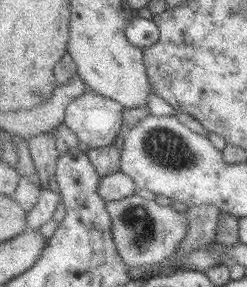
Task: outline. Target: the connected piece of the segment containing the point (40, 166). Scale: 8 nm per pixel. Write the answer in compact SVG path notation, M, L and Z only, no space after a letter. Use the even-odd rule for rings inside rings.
M46 132L44 136L31 138L29 140L29 148L37 176L40 178L41 186L44 190L50 190L49 184L51 178L56 176L58 160L60 160L60 152L56 148L56 139L58 133Z

